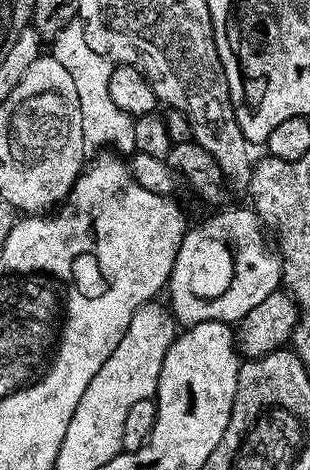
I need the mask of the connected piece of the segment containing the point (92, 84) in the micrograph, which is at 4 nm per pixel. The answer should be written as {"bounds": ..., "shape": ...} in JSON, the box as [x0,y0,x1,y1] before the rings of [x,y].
{"bounds":[52,17,136,154],"shape":[[[75,17],[57,35],[52,42],[52,54],[67,70],[76,85],[77,97],[80,98],[82,128],[86,132],[85,150],[88,154],[106,146],[116,146],[119,153],[130,154],[136,149],[134,140],[134,118],[116,106],[111,99],[109,79],[113,68],[113,61],[98,54],[85,41],[84,28],[81,20]]]}

